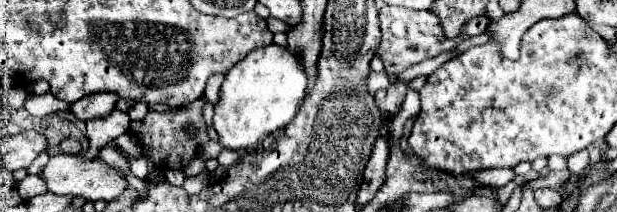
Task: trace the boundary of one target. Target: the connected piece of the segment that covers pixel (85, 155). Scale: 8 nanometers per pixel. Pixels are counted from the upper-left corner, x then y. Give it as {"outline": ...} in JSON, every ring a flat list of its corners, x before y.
{"outline":[[113,110,105,118,93,118,87,122,87,136,90,140,90,146,87,151,83,151,81,158,83,160,94,159,105,144,115,140,117,136,125,134,129,130,129,116,121,110]]}

